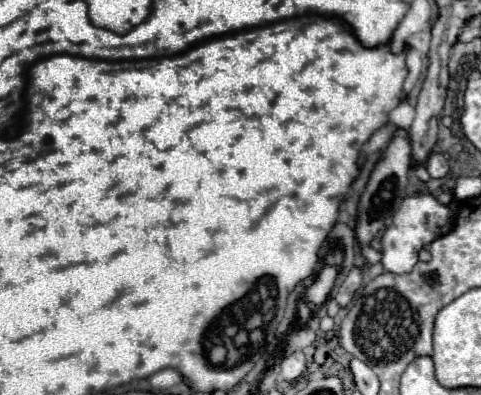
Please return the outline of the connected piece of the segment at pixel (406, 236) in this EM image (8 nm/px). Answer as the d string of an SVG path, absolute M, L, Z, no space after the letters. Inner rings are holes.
M412 194L412 196L404 196L404 200L400 202L398 210L394 212L392 224L386 228L384 236L382 236L382 266L388 272L394 274L406 274L414 268L414 264L418 262L418 250L422 246L428 246L434 238L440 236L442 228L448 224L450 218L450 204L442 204L434 194Z

